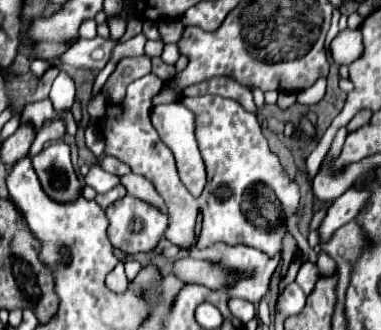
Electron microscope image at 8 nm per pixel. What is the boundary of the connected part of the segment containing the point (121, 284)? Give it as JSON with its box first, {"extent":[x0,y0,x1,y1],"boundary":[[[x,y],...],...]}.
{"extent":[105,263,128,293],"boundary":[[[118,263],[114,267],[114,271],[110,271],[110,275],[107,275],[105,284],[114,293],[124,293],[128,289],[128,281],[126,281],[126,275],[124,275],[124,264]]]}

